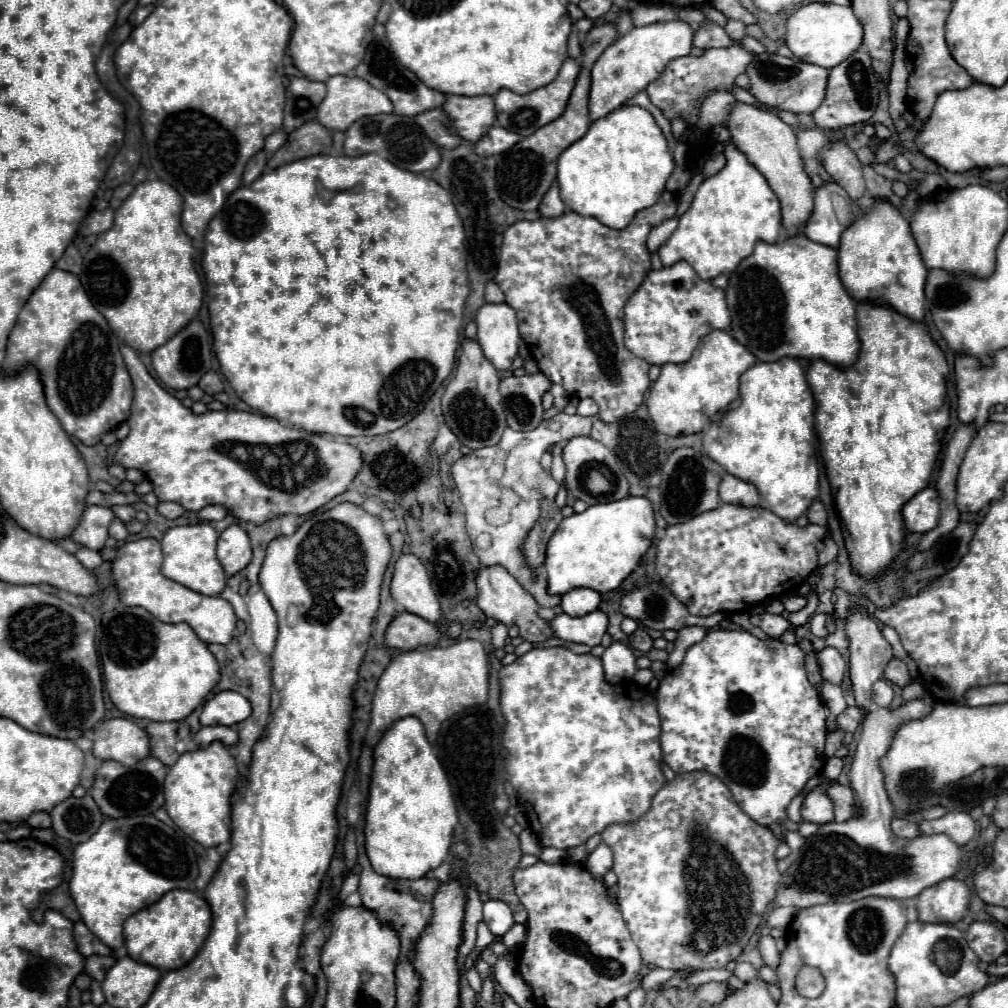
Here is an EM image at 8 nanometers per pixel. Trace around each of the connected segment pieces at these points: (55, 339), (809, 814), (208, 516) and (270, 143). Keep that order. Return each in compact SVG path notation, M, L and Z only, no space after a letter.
M60 268L50 270L50 274L32 292L30 300L18 314L16 328L8 338L4 372L14 374L28 364L32 364L40 372L46 402L50 410L56 414L56 418L60 420L62 428L70 436L76 436L86 446L100 442L102 434L116 430L116 426L130 416L132 380L122 360L118 338L110 330L104 316L90 304L90 298L86 296L86 290L82 288L82 282L78 280L76 274Z
M816 786L802 804L802 820L814 824L826 824L834 820L832 802L824 792L824 786Z
M210 505L199 511L200 521L218 521L222 520L228 514L228 509L224 506Z
M279 129L266 138L263 149L270 155L283 146L286 143L287 138L288 134L282 129Z

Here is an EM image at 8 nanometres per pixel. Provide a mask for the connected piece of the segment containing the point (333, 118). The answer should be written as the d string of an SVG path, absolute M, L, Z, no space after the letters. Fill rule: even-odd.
M332 76L326 82L326 88L328 88L328 92L326 92L322 104L318 106L316 120L328 130L346 132L350 128L350 124L354 124L362 116L374 116L374 114L384 114L384 112L390 114L392 112L392 102L388 100L388 96L384 92L376 90L374 86L370 86L366 80L348 78L348 76Z

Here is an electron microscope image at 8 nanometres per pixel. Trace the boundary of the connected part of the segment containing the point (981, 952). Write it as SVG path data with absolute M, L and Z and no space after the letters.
M988 922L970 924L970 928L966 930L966 940L980 962L992 964L1006 950L1002 932L994 924L988 924Z

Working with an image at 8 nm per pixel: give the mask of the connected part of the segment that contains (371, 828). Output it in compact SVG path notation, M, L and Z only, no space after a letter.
M408 716L406 720L398 720L390 732L384 732L380 742L374 746L374 766L370 776L370 794L366 808L366 854L376 872L394 878L420 878L428 870L438 868L446 856L456 830L456 804L452 796L450 782L446 772L432 752L430 742L426 740L426 730L420 720Z

